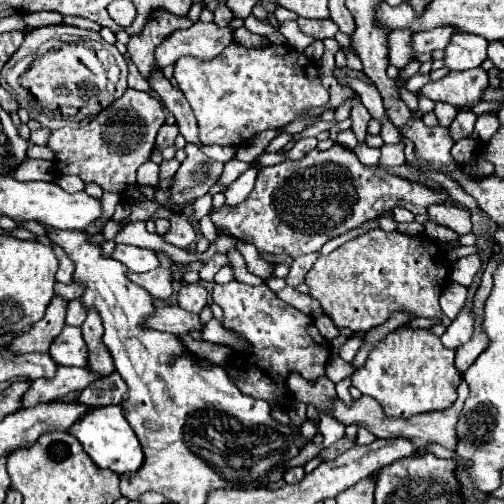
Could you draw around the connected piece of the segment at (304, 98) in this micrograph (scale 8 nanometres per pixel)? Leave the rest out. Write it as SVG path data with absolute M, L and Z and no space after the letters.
M231 42L219 56L207 62L197 58L179 58L175 64L175 80L195 112L201 144L241 146L241 142L247 142L263 130L277 130L295 120L305 120L307 126L311 126L319 120L319 116L311 116L309 110L329 104L329 92L321 86L317 64L295 48L289 52L287 46L275 44L265 48L245 48Z

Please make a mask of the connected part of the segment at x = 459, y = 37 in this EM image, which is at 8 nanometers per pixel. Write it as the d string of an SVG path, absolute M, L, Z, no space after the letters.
M457 32L445 48L443 62L449 70L477 68L487 58L487 46L489 42L483 36L465 36L463 32Z

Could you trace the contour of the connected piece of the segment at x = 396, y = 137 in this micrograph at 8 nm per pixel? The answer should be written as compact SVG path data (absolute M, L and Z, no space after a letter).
M385 122L381 124L381 137L384 143L399 143L402 142L403 136L398 129L391 123Z

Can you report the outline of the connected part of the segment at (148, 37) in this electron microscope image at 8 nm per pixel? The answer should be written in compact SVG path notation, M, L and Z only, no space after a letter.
M159 8L157 12L153 12L153 18L147 20L145 28L137 36L131 36L127 44L127 54L133 58L135 66L139 68L139 72L145 78L149 76L149 72L155 66L153 52L159 46L159 42L167 38L173 30L189 28L191 24L193 22L187 16L173 16L171 12L161 12Z

